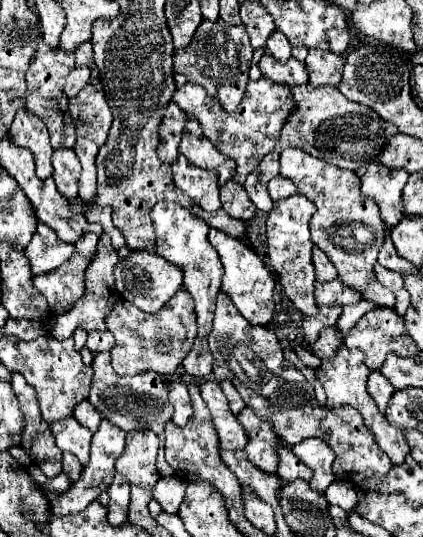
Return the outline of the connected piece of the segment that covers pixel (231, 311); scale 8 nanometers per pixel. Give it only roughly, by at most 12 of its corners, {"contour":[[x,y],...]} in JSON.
{"contour":[[224,292],[208,344],[230,380],[294,446],[332,446],[336,480],[390,472],[362,414],[320,406],[276,334]]}

